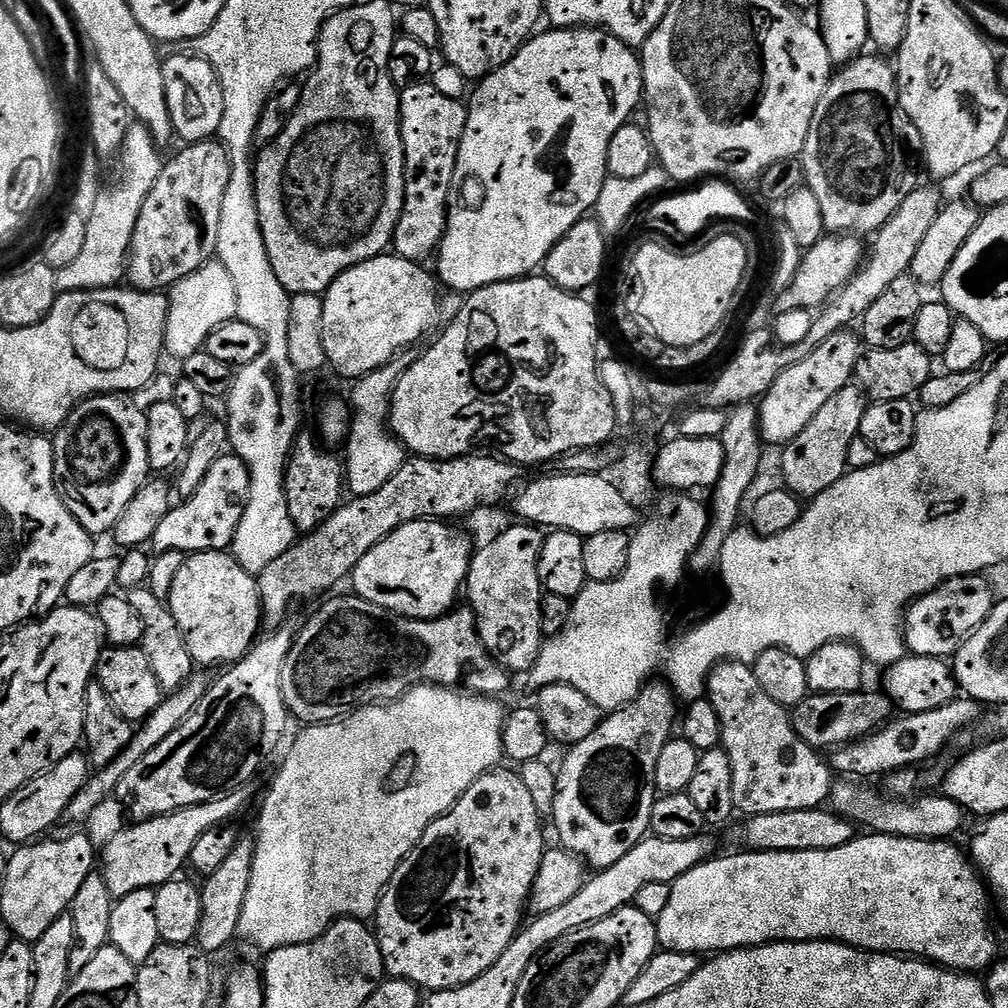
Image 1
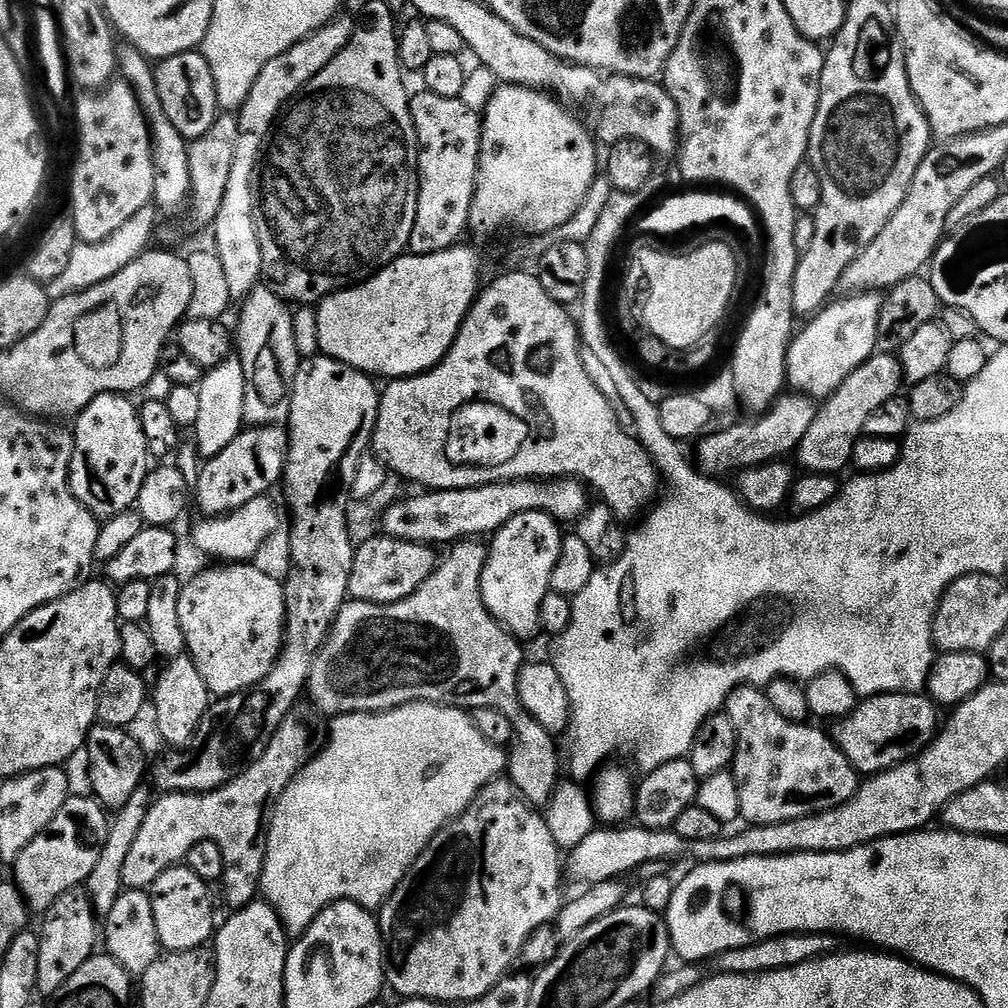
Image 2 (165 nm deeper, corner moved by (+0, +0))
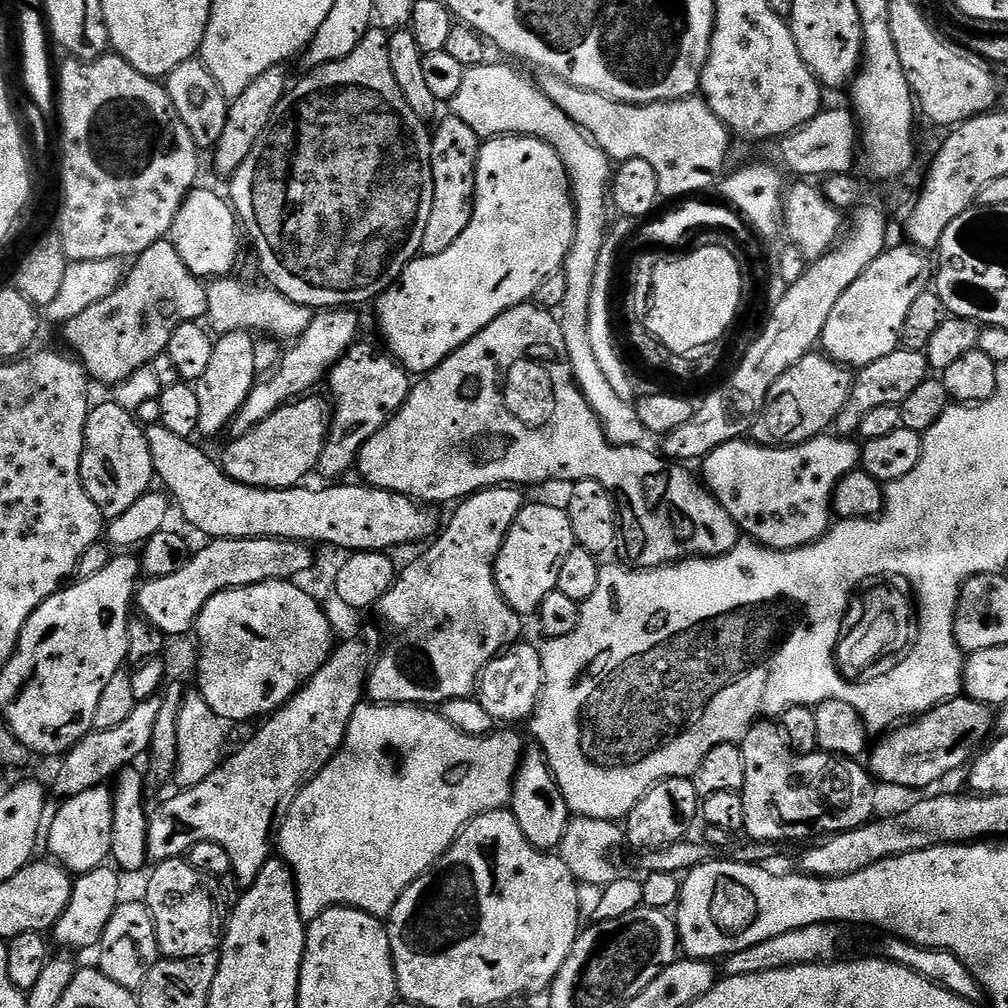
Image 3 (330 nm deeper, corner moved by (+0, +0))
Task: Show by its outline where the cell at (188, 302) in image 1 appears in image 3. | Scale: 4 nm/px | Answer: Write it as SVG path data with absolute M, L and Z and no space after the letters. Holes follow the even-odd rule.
M216 278L211 281L212 285L206 288L206 324L213 333L239 332L241 330L257 330L265 324L272 328L276 323L284 324L288 320L289 341L295 342L300 339L304 331L310 326L314 317L313 309L302 306L298 302L288 301L284 295L275 288L265 287L264 292L264 316L256 312L256 304L252 296L236 281L236 278Z

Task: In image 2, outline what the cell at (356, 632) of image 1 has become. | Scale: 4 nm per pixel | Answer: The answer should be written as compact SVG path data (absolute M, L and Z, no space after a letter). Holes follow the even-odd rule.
M460 542L449 552L452 553L445 560L443 557L437 563L436 569L430 574L430 578L426 578L426 582L422 582L419 590L407 596L405 600L399 600L393 604L375 604L374 602L366 602L365 600L349 599L340 607L340 612L328 632L328 637L324 640L324 645L317 650L316 657L312 659L312 665L308 674L308 683L306 685L307 699L317 712L328 718L345 716L346 714L354 714L355 712L389 712L391 708L400 708L404 704L418 704L421 702L426 704L443 704L450 708L463 708L465 710L473 708L493 708L494 710L498 710L502 714L506 714L506 718L510 718L514 733L511 745L506 752L507 779L512 781L513 786L515 786L517 792L520 794L521 800L533 806L547 805L548 800L552 796L552 791L558 783L558 775L556 776L556 744L552 741L555 739L553 733L547 732L542 726L538 726L538 722L525 710L520 701L517 682L520 677L520 670L526 663L524 652L520 649L523 648L521 641L511 636L488 613L486 606L482 602L482 570L484 569L484 557L486 555L485 545L480 542Z

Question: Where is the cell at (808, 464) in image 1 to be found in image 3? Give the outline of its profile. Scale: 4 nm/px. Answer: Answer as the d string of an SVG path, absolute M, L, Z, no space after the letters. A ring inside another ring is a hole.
M897 348L895 352L886 354L886 358L878 358L878 362L870 362L865 368L859 369L852 385L852 394L846 406L838 414L834 428L839 435L848 438L859 433L860 423L874 406L901 405L903 400L930 376L928 357L923 352L911 352L905 348Z

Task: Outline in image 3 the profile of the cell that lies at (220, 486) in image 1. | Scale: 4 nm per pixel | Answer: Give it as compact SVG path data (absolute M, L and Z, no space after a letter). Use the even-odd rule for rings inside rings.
M308 394L287 404L258 422L241 436L229 439L224 452L222 467L226 475L236 483L246 486L279 489L294 488L308 471L315 469L320 462L324 442L328 439L330 423L329 405L324 405L316 394Z

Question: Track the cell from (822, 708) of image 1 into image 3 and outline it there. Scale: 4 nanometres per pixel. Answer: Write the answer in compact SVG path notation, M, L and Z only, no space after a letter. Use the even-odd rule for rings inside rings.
M961 694L944 701L937 708L931 708L922 716L885 731L881 735L884 737L877 742L876 749L875 744L871 749L872 757L870 752L866 764L881 785L884 783L893 784L896 788L928 788L931 784L946 779L960 767L963 769L981 751L982 745L993 735L991 732L994 732L993 709Z

